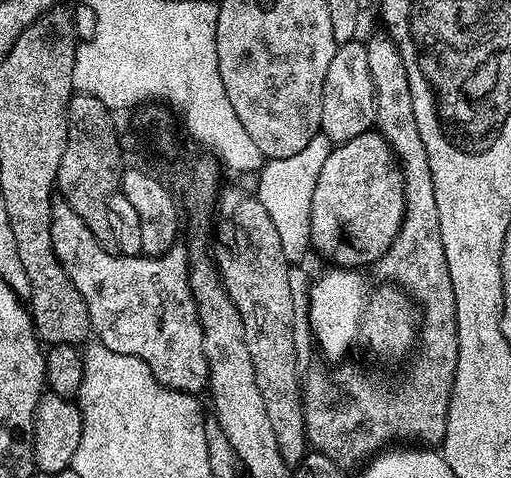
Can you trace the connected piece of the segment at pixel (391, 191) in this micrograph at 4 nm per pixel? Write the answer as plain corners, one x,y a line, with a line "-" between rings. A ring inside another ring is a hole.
367,130
351,140
332,146
318,174
312,201
311,247
315,255
324,255
328,264
348,269
367,269
370,263
371,266
378,264
389,245
393,245
393,237
397,237
401,229
404,213
405,185
399,160
378,130

